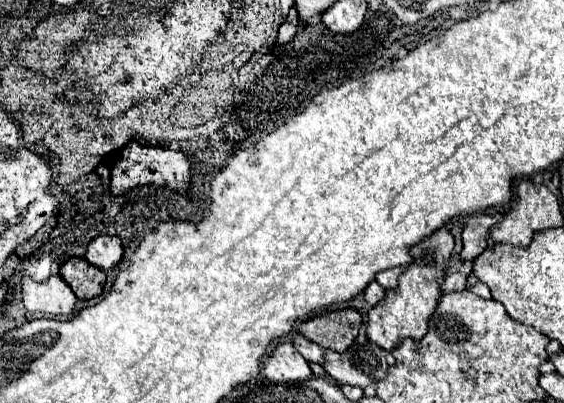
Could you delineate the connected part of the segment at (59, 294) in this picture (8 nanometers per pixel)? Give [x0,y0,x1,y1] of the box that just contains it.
[23,275,77,317]

